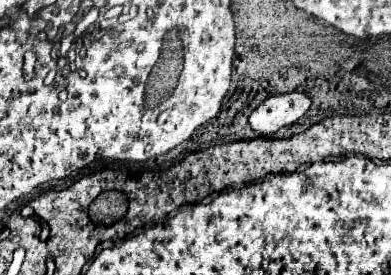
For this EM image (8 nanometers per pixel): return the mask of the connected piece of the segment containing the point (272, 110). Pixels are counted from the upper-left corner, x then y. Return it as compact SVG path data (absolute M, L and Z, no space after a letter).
M303 91L267 97L249 117L253 131L261 135L273 135L285 125L299 121L311 107L311 97Z

